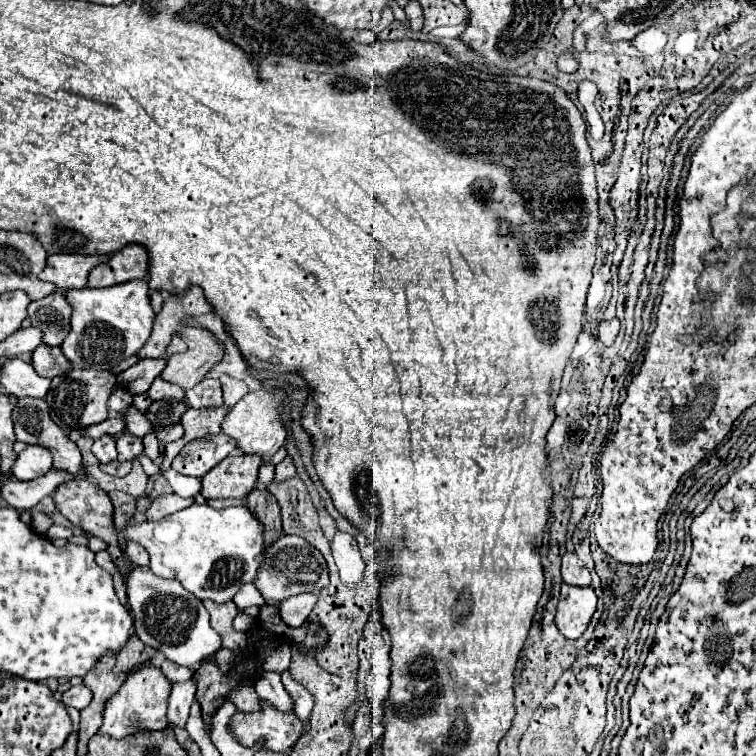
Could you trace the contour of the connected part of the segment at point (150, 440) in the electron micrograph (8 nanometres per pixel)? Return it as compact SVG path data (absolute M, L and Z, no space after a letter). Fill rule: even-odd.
M156 432L146 434L142 440L144 440L144 454L146 454L150 460L156 460L158 454L160 454L160 440L156 438Z

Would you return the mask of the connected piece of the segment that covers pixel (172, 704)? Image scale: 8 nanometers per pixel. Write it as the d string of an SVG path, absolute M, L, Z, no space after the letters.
M194 680L174 682L168 702L168 722L184 728L190 716L190 704L194 702Z

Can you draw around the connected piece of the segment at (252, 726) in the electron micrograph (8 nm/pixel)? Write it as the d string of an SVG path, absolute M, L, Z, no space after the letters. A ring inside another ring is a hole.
M262 702L264 710L254 714L236 712L230 720L234 738L246 746L254 748L256 740L264 738L264 748L284 752L284 748L298 742L304 734L304 724L294 712L280 712L272 704Z

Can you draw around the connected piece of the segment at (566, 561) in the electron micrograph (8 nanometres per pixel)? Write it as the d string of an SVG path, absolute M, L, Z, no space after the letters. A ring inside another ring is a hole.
M566 552L562 558L562 578L566 584L572 584L572 586L590 584L590 572L574 552Z

